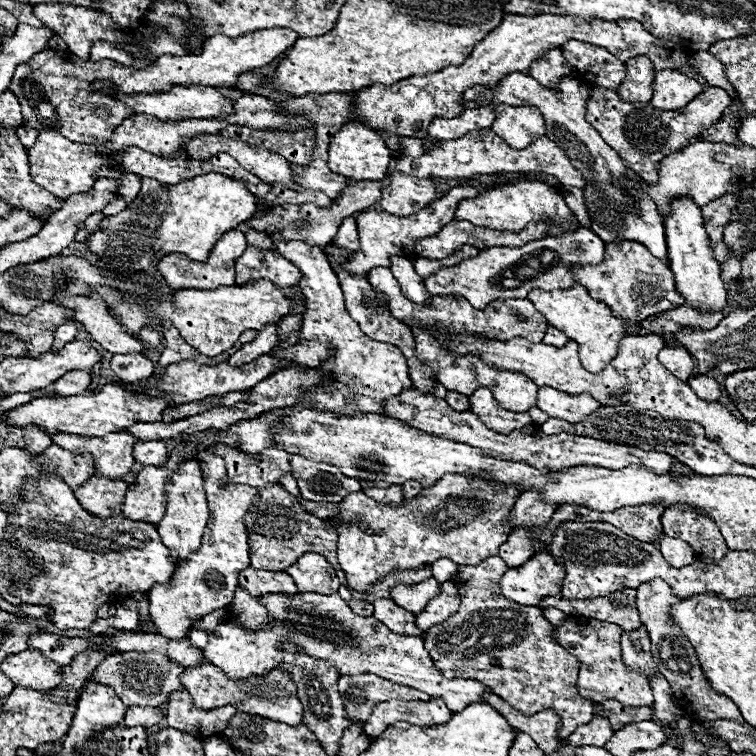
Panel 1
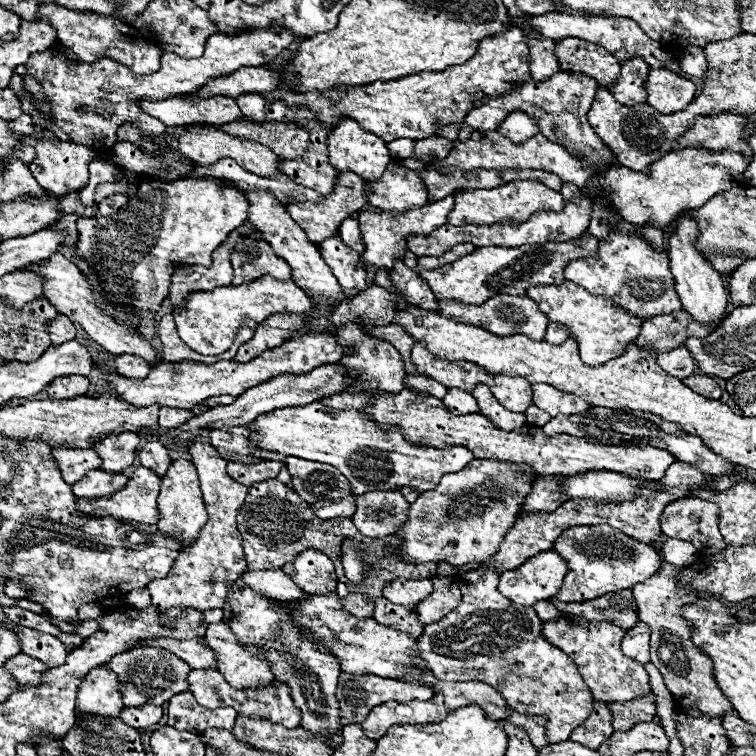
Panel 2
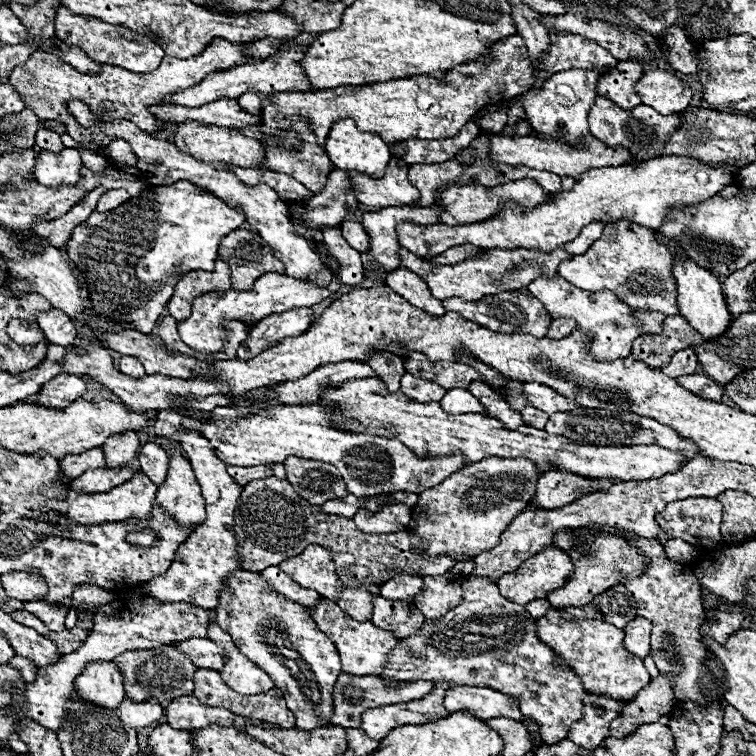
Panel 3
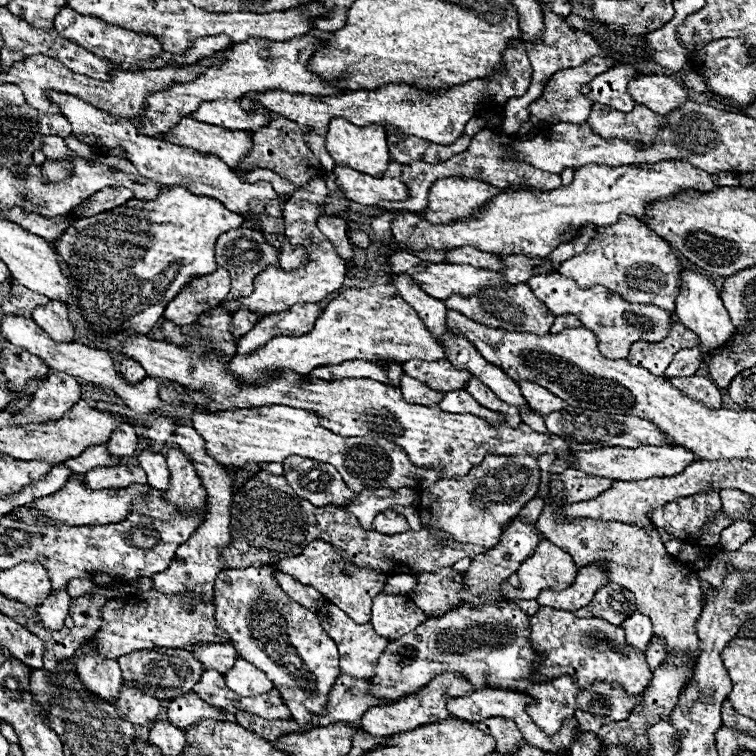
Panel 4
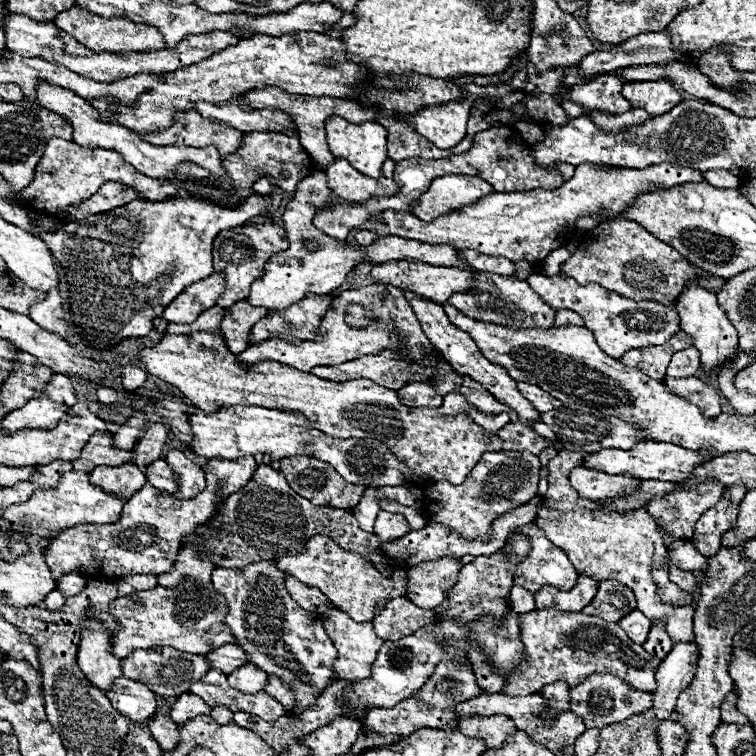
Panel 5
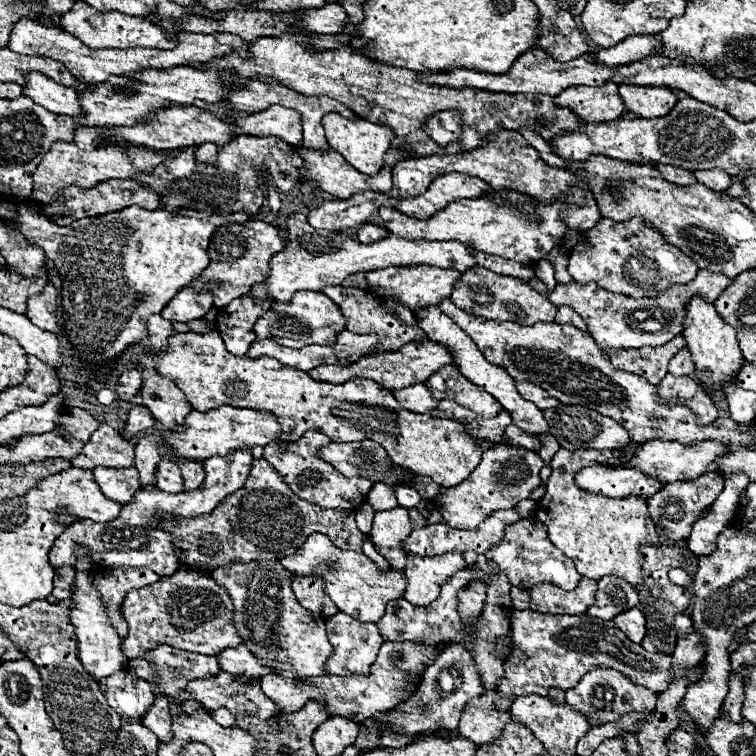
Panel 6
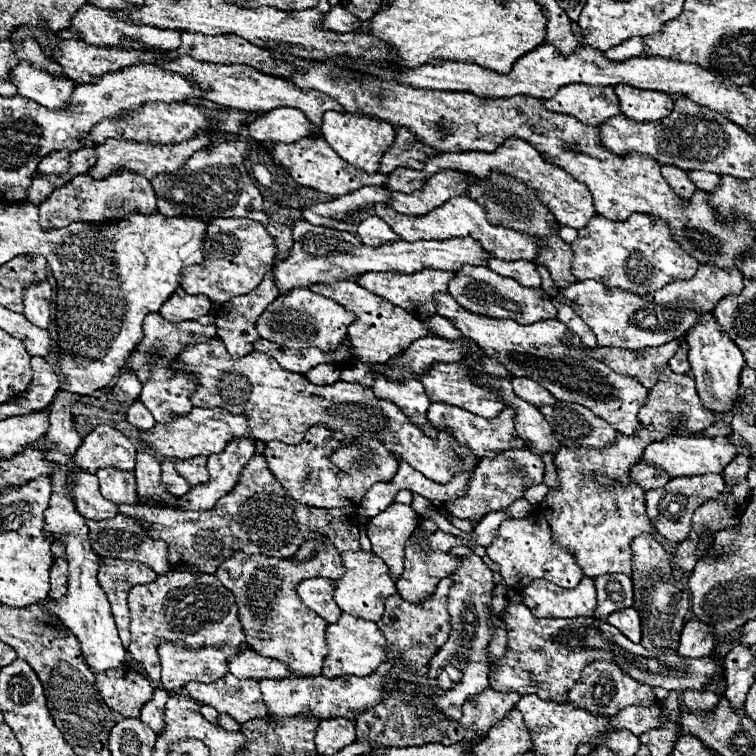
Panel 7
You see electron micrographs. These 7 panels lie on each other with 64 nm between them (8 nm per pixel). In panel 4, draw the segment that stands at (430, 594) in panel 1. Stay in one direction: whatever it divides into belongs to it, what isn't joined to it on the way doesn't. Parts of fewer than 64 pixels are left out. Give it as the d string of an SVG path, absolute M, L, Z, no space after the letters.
M390 576L386 580L384 594L410 596L410 592L414 592L414 588L416 588L416 578L414 576Z

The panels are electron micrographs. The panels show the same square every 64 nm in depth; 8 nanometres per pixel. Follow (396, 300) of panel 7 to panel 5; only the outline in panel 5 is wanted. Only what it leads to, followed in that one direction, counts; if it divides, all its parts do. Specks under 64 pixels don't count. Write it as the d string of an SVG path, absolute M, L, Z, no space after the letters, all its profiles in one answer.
M394 260L394 262L386 262L380 266L374 266L370 276L376 282L382 284L392 284L396 288L402 290L412 290L422 298L428 298L432 302L444 304L454 292L468 292L472 282L474 282L474 270L472 268L434 268L432 264L418 264L418 262L408 262L408 260Z

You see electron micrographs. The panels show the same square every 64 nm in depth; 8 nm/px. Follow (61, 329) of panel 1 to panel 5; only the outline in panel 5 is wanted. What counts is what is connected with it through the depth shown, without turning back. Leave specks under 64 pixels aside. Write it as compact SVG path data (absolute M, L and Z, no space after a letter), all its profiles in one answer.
M52 290L46 294L44 302L38 302L30 306L30 318L44 330L58 334L60 338L68 338L68 322L64 320L64 310L62 310L62 298L58 290Z

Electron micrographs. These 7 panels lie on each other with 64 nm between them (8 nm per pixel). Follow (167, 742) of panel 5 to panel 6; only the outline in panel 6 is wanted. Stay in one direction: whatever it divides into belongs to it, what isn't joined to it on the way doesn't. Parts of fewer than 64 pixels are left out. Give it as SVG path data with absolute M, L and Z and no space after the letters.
M158 696L156 702L150 706L150 712L146 712L146 716L142 718L142 724L146 728L150 728L160 742L170 742L174 732L172 732L172 718L170 718L170 710L168 710L168 698L166 696Z

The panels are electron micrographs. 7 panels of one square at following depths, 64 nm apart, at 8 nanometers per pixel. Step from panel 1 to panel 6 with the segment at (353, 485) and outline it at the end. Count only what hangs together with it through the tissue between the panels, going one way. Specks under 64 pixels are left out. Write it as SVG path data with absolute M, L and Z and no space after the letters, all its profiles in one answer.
M310 430L298 442L290 444L290 448L282 450L280 446L266 446L264 460L268 460L274 466L274 470L278 470L278 474L284 478L284 482L302 500L308 500L310 504L316 504L322 508L354 510L366 500L366 494L372 488L372 484L370 484L370 480L362 480L362 478L344 478L342 474L336 472L336 468L326 464L322 458L318 458L316 456L318 448L322 448L328 442L330 440L320 430Z

